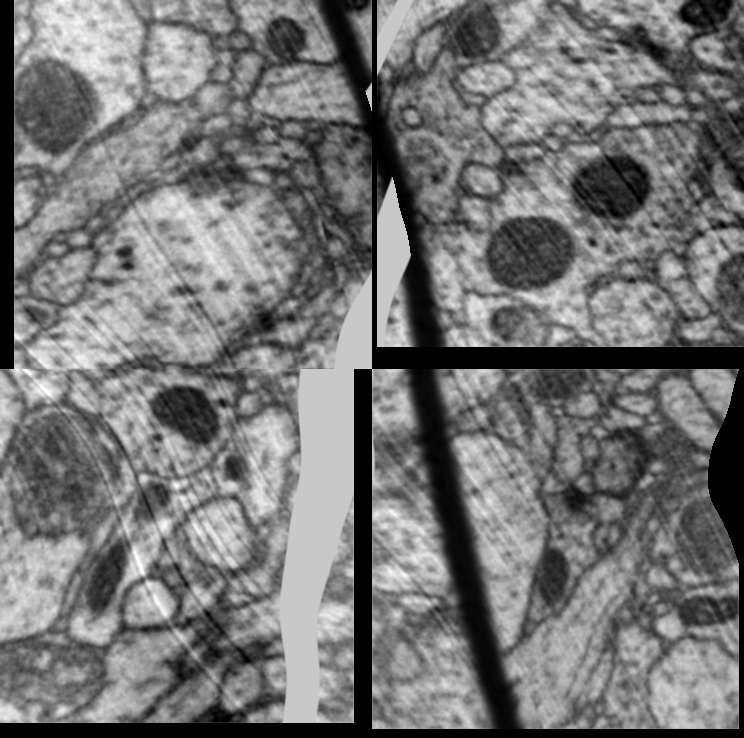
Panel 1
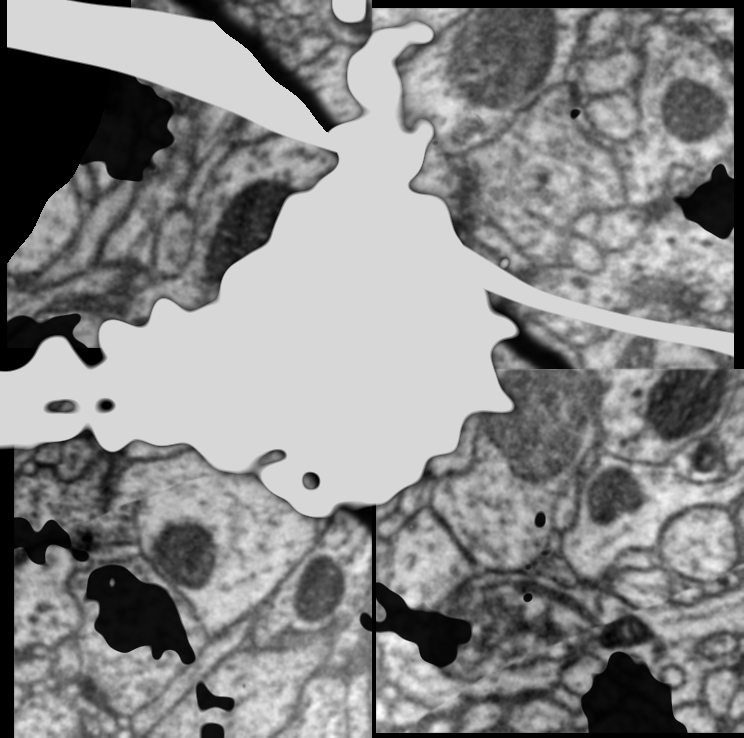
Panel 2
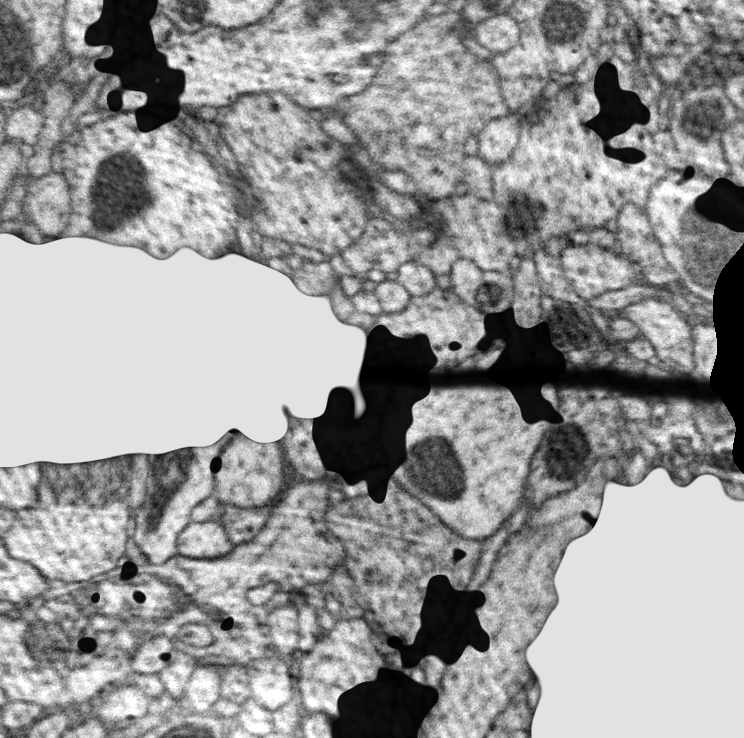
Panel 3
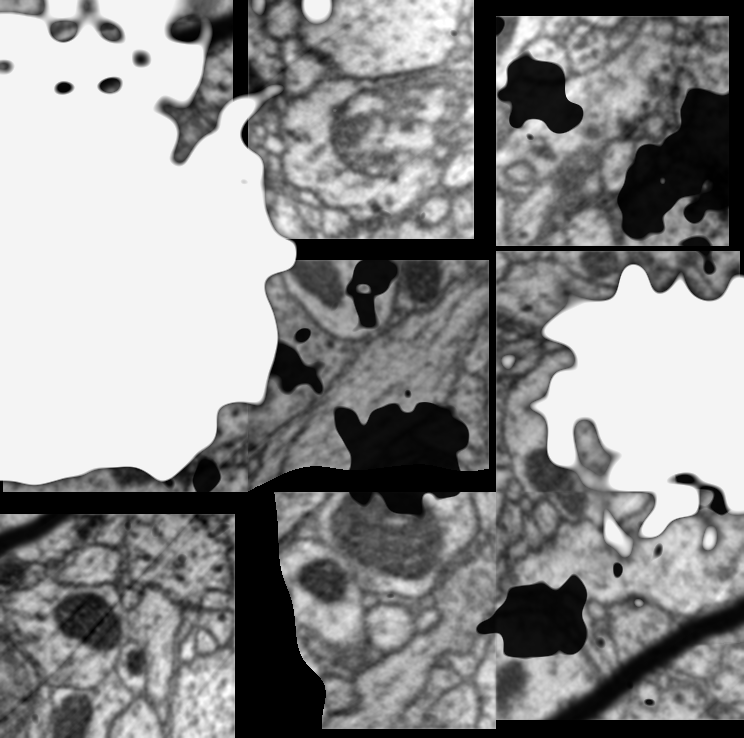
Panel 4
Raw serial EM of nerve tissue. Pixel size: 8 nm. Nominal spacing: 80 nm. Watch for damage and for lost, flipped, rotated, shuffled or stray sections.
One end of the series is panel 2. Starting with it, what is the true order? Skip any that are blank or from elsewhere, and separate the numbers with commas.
2, 3, 4, 1

